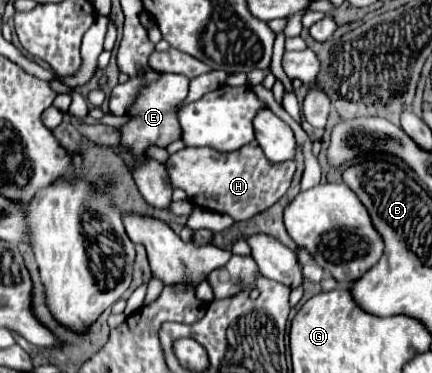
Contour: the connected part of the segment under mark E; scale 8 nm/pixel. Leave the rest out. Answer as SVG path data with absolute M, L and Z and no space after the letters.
M162 74L160 78L144 84L134 100L134 104L128 108L128 122L118 126L120 132L120 140L118 146L122 150L128 150L136 162L146 162L148 156L148 148L150 146L158 146L158 148L166 148L168 144L172 144L174 140L180 138L182 128L178 122L178 110L182 108L186 96L188 96L188 84L190 80L182 74Z

